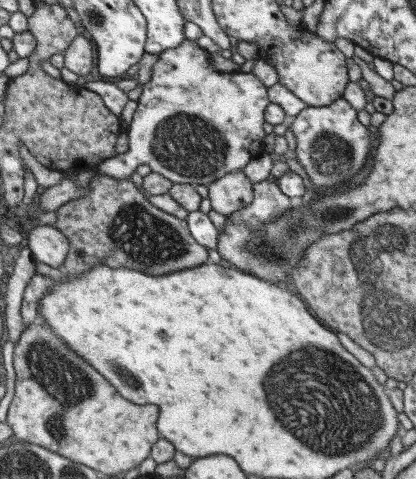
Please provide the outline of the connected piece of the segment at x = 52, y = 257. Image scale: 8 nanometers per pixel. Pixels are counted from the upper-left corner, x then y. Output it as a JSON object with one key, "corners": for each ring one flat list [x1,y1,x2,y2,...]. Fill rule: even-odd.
{"corners":[[43,224,26,235,26,247,35,261,52,268,61,268,68,252,69,242,52,224]]}

